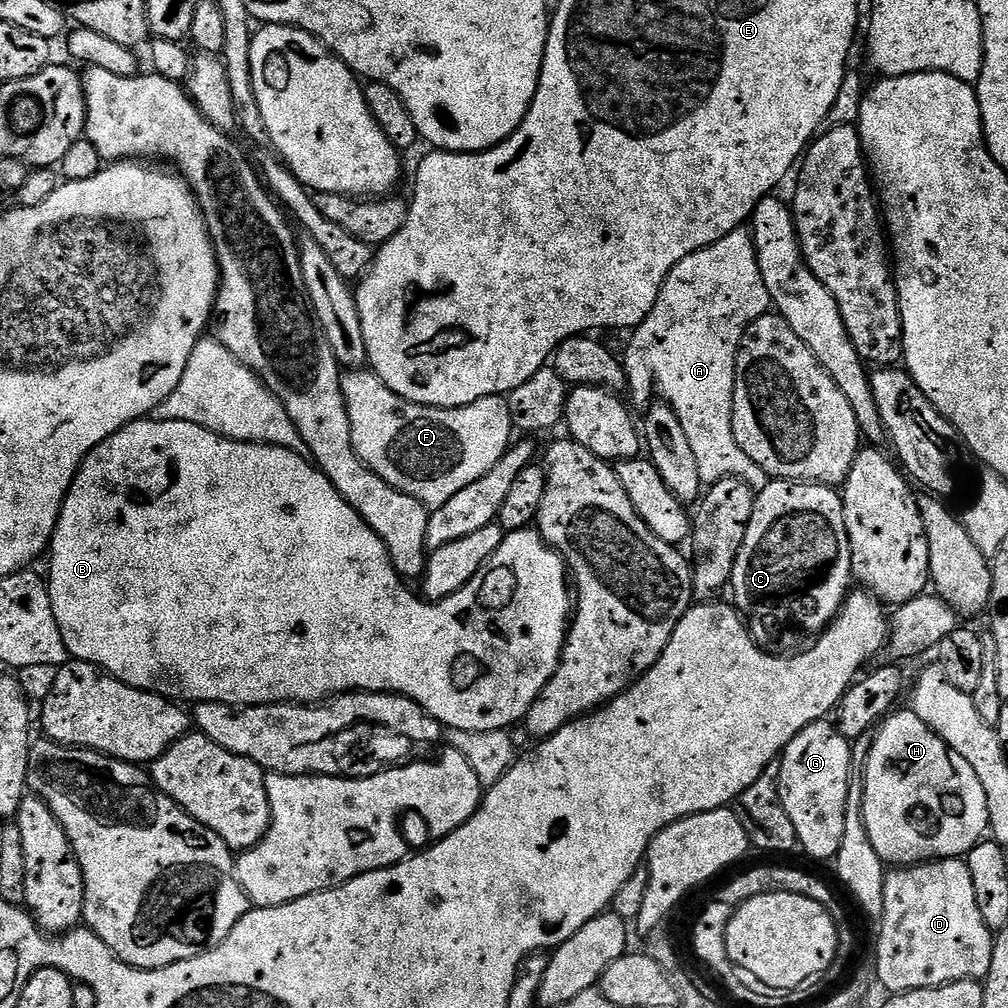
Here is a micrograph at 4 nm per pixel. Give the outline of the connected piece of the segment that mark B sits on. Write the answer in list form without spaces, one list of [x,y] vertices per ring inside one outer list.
[[[145,418],[127,424],[122,431],[116,432],[105,444],[101,444],[99,449],[85,460],[84,467],[80,469],[80,474],[76,477],[76,483],[72,485],[72,491],[68,494],[64,509],[60,511],[60,520],[56,523],[56,533],[52,535],[50,545],[52,578],[50,577],[47,581],[47,586],[49,596],[52,599],[54,618],[57,619],[58,630],[61,631],[65,646],[68,647],[69,657],[84,660],[88,664],[93,664],[95,668],[102,668],[108,675],[116,680],[121,680],[123,684],[131,688],[137,688],[143,692],[153,692],[159,696],[164,696],[167,700],[177,702],[192,700],[193,705],[233,704],[238,709],[252,708],[255,704],[306,704],[311,706],[346,692],[363,690],[366,692],[394,692],[397,696],[410,698],[414,702],[418,702],[418,706],[426,709],[440,725],[448,730],[457,728],[458,730],[485,732],[486,730],[508,730],[519,725],[523,721],[524,715],[530,710],[532,703],[538,698],[538,694],[542,694],[546,682],[550,682],[550,678],[555,674],[556,667],[560,665],[564,640],[568,637],[570,627],[570,573],[564,557],[551,544],[547,544],[535,527],[529,526],[517,532],[507,533],[499,550],[488,559],[487,565],[481,568],[480,573],[470,583],[462,586],[462,590],[450,594],[444,600],[435,602],[429,602],[419,595],[416,597],[414,593],[408,592],[407,586],[409,587],[409,585],[397,574],[396,567],[392,565],[388,547],[384,545],[380,535],[356,513],[356,509],[350,506],[350,502],[346,502],[346,498],[342,498],[342,494],[328,481],[326,474],[321,472],[307,455],[304,455],[305,457],[299,456],[298,453],[299,451],[283,448],[277,444],[247,444],[241,440],[231,440],[216,432],[206,430],[202,426],[194,426],[194,422],[155,418]]]

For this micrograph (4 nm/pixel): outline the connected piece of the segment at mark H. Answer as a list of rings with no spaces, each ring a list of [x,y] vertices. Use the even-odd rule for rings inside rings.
[[[893,711],[884,717],[872,736],[872,749],[862,769],[864,778],[864,825],[874,850],[888,866],[915,866],[934,860],[967,857],[968,851],[985,839],[988,827],[986,790],[974,774],[974,766],[949,748],[947,742],[918,714]]]

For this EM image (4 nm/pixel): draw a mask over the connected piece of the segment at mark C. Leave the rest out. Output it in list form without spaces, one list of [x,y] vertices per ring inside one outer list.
[[[769,479],[768,485],[756,492],[754,514],[736,556],[730,585],[731,599],[746,617],[748,630],[760,647],[773,654],[788,654],[795,649],[792,648],[795,644],[803,645],[809,638],[819,636],[836,619],[837,612],[850,595],[851,584],[854,584],[852,551],[841,493],[826,484]]]

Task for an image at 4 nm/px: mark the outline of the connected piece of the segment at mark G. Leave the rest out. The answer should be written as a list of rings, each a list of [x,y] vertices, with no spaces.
[[[827,719],[815,720],[785,746],[778,760],[780,766],[780,805],[790,814],[794,822],[799,847],[804,848],[808,856],[816,860],[831,861],[842,846],[842,830],[846,830],[846,802],[848,801],[848,783],[852,781],[852,745],[836,728],[835,723]]]

